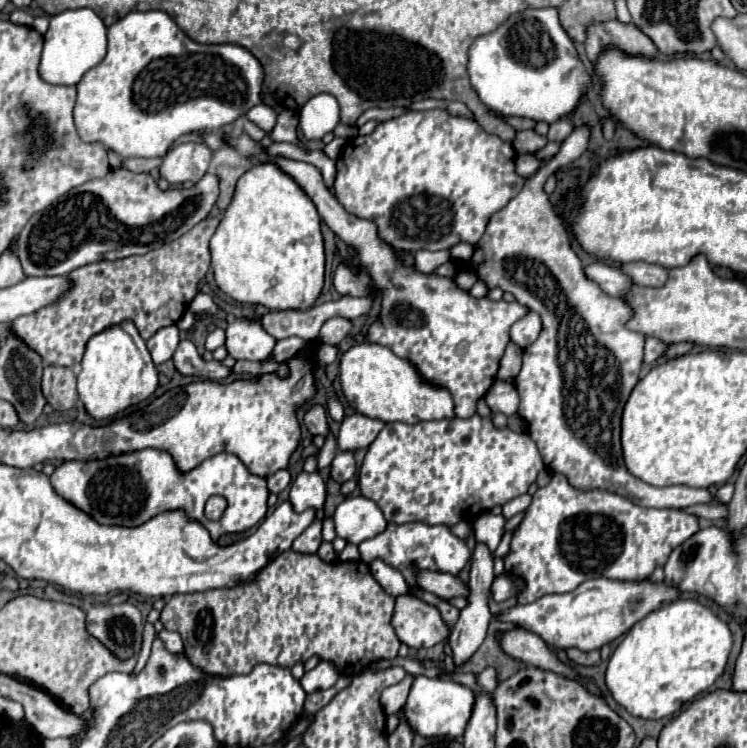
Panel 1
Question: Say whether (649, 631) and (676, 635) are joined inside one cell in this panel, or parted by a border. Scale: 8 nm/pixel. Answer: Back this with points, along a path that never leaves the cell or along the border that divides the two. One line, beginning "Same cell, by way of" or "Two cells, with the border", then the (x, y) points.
Same cell, by way of (649, 635), (670, 642)

